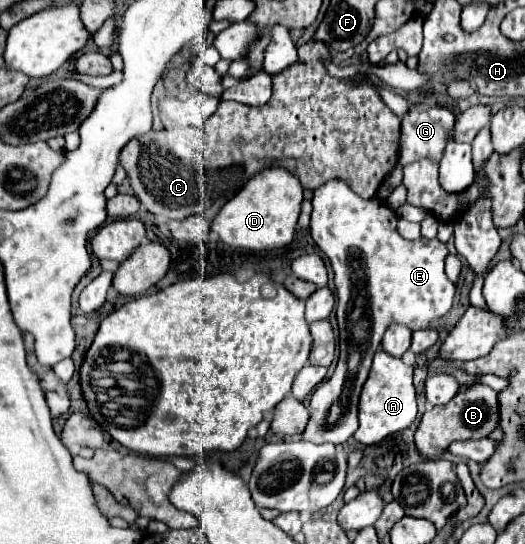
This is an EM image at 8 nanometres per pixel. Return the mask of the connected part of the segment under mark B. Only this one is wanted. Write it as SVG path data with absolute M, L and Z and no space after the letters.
M474 385L468 391L460 391L456 393L456 397L446 405L446 407L432 407L422 415L422 421L416 429L414 441L416 447L420 449L422 455L432 457L438 455L442 451L446 451L446 447L452 441L458 439L482 439L488 433L492 433L498 425L498 399L496 399L496 391L486 387L486 385Z

